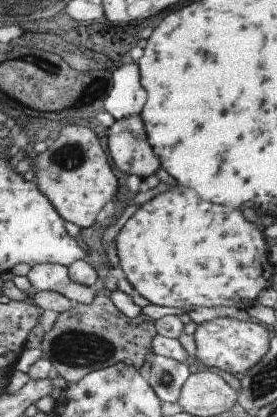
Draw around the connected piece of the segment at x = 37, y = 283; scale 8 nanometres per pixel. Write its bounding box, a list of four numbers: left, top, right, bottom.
[26,263,101,304]

